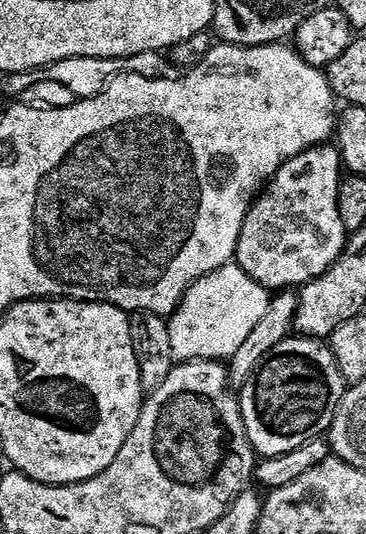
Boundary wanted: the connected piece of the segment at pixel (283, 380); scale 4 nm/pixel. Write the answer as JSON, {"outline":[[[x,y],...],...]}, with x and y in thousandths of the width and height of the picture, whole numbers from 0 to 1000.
{"outline":[[[795,627],[743,650],[743,657],[710,672],[699,695],[689,695],[689,702],[656,725],[667,807],[678,811],[697,850],[716,860],[787,852],[787,845],[809,845],[809,837],[842,830],[855,818],[883,816],[899,805],[918,762],[948,727],[951,717],[918,680],[918,665],[907,665],[888,637]]]}

